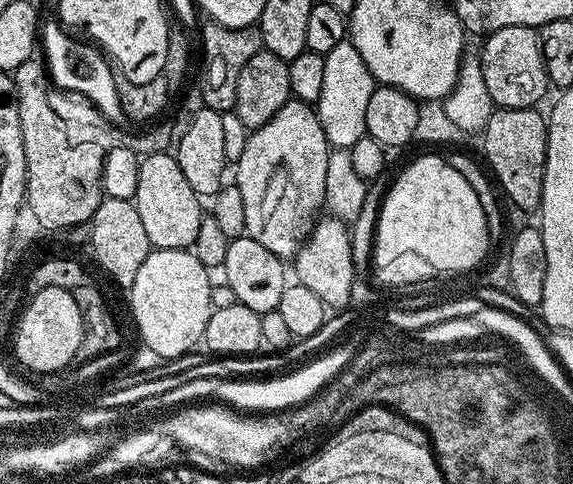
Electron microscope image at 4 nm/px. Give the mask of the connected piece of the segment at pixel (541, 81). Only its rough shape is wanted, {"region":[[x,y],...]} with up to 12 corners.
{"region":[[534,27],[498,29],[478,51],[497,108],[550,91]]}

